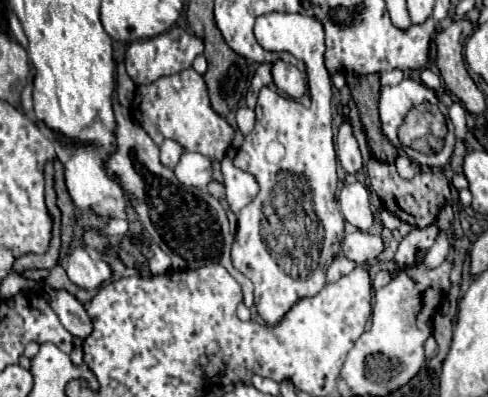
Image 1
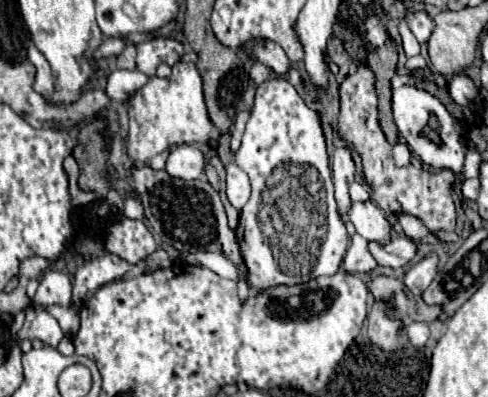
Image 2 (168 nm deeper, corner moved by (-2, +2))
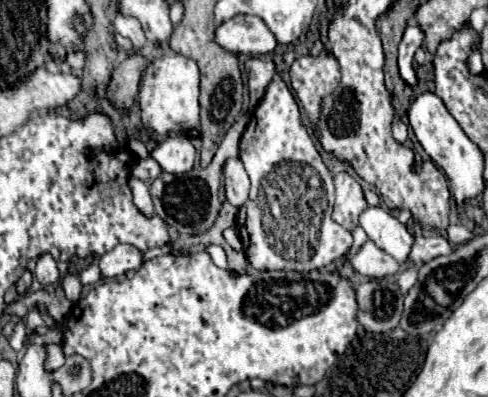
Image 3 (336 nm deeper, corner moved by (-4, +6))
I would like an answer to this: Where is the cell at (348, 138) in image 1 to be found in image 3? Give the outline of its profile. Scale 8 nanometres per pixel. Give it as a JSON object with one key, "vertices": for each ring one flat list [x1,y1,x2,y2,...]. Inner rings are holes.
{"vertices":[[337,174,335,176,335,204,331,218,353,232,359,226,359,214,367,208,367,200,363,196,363,190,359,182,349,174]]}

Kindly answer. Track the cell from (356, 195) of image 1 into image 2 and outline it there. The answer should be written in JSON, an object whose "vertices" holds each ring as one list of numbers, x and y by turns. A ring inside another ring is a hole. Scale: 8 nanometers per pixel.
{"vertices":[[371,200,353,202,351,210,349,210,349,220,353,222,357,234,361,234,365,240,387,242,391,236,391,226,389,226,383,210,377,204,373,204]]}

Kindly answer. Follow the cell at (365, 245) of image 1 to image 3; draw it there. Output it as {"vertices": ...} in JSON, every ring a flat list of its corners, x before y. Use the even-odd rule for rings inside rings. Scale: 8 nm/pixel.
{"vertices":[[427,234,427,236,419,236,415,238,415,244,413,244,413,250,411,250,411,256,409,260,417,266,437,258,437,256,445,256,445,254,451,254,453,248,449,244,449,240,441,234]]}

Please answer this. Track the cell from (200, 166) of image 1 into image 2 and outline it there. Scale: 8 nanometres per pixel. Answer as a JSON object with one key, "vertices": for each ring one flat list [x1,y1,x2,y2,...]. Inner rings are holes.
{"vertices":[[175,146,167,158,165,170,181,180,197,180,203,178,205,158,203,152,195,146]]}

